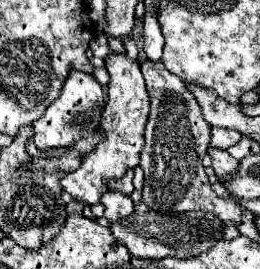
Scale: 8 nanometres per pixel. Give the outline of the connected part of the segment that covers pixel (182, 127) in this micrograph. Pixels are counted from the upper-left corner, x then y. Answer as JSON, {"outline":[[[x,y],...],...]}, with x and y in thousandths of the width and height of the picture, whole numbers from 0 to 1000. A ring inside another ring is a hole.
{"outline":[[[562,223],[546,238],[546,275],[577,349],[577,439],[562,461],[562,535],[538,572],[538,617],[554,632],[554,699],[546,751],[623,796],[692,796],[692,788],[815,788],[862,825],[923,833],[938,773],[892,743],[838,736],[800,677],[800,654],[777,617],[777,587],[808,535],[815,468],[785,446],[777,409],[708,305],[646,268],[623,230]]]}

